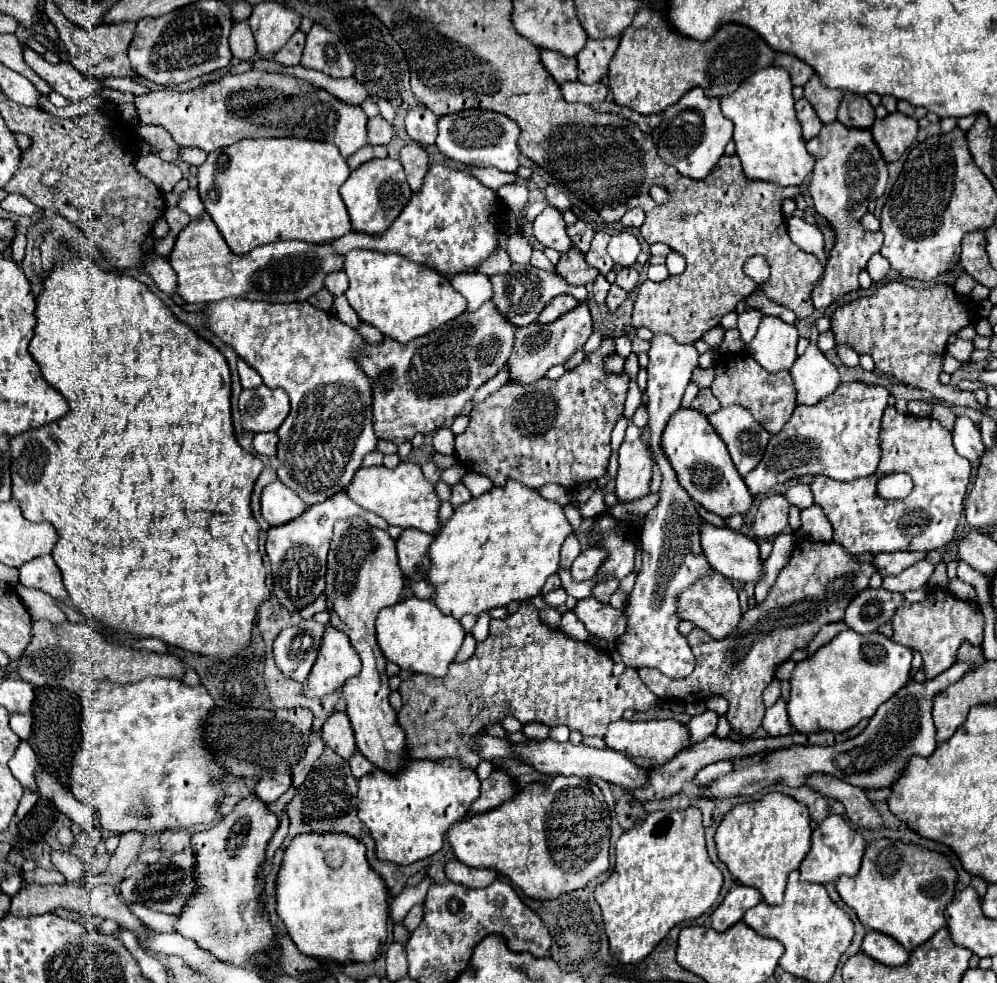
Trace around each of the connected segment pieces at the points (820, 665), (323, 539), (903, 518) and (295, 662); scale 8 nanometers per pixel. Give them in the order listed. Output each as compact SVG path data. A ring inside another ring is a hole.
M846 629L838 633L830 643L822 645L814 655L796 663L790 677L790 697L786 701L790 725L802 733L810 733L810 731L844 733L852 729L862 719L874 717L876 709L908 683L910 663L912 663L912 649L904 645L896 645L892 639L884 637L878 631L860 635L852 629Z
M346 489L338 491L338 495L332 495L330 499L316 503L308 507L298 519L292 519L290 523L282 523L282 527L270 527L266 533L266 553L272 563L272 575L274 575L274 593L278 601L288 611L298 611L306 605L310 605L318 595L324 593L326 585L326 557L330 551L330 539L332 539L332 525L338 519L350 519L360 515L370 525L376 525L380 529L388 529L388 523L376 517L374 513L364 511L358 507L352 499L348 499Z
M886 407L882 415L882 459L878 463L878 475L866 479L854 479L842 483L836 479L826 479L822 475L814 477L810 483L814 505L822 507L824 515L834 527L834 543L842 543L852 555L858 553L880 553L880 551L932 551L948 545L960 523L964 511L964 495L970 483L970 461L960 457L952 445L952 433L940 425L934 417L912 417L898 413L894 407ZM890 473L908 473L914 481L914 489L904 499L882 499L876 491L878 477Z
M306 619L296 627L286 627L274 643L276 665L288 677L304 683L318 657L326 625Z

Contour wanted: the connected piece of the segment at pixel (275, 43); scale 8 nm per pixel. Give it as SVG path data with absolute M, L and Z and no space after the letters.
M258 3L248 23L256 39L258 57L268 57L280 51L298 31L300 15L278 3Z

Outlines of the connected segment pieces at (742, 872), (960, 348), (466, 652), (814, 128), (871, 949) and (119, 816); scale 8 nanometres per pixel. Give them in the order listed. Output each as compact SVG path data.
M782 793L734 807L714 835L718 859L728 867L734 881L754 887L768 905L780 905L790 871L798 869L810 849L810 815L804 805Z
M958 339L956 343L948 345L948 353L950 353L950 355L954 355L956 359L960 359L960 361L968 361L968 359L970 359L970 355L972 355L972 351L974 351L972 341Z
M468 633L466 639L464 639L464 643L462 643L462 647L460 647L460 651L458 651L458 655L456 655L456 661L458 663L466 661L474 653L474 649L476 649L476 639L474 639L472 633Z
M800 99L800 101L796 101L796 113L798 113L798 121L802 125L802 139L804 141L814 139L814 135L818 135L822 129L822 121L814 113L812 105L806 99Z
M868 931L864 941L862 941L862 951L876 959L882 965L888 967L900 967L902 963L908 961L910 953L892 937L878 933L878 931Z
M146 677L138 683L130 683L130 685L120 685L120 683L110 683L104 681L100 687L90 689L84 687L78 694L81 706L81 722L80 722L80 747L72 757L72 769L68 773L68 781L70 781L70 791L72 795L82 801L84 805L90 805L96 813L98 813L98 825L114 835L122 835L128 831L138 831L144 835L152 835L152 833L160 833L166 829L190 829L194 825L208 825L218 817L218 807L222 805L228 787L232 781L236 781L236 777L232 773L228 773L224 769L224 765L214 757L214 749L208 745L208 739L204 735L206 731L206 723L212 715L212 711L216 709L212 697L208 695L206 687L198 685L198 687L188 687L178 679L170 679L170 677Z

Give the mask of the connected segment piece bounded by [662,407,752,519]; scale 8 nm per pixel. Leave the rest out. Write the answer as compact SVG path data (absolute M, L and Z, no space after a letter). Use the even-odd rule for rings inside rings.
M680 407L676 415L672 415L670 423L666 423L662 433L662 453L674 467L682 489L686 489L686 493L694 501L702 503L708 511L728 519L736 513L746 515L752 507L752 495L744 479L734 469L722 437L714 431L714 427L710 427L708 417L698 409Z

